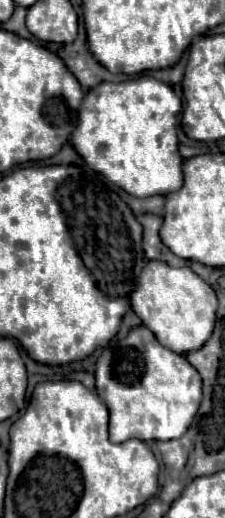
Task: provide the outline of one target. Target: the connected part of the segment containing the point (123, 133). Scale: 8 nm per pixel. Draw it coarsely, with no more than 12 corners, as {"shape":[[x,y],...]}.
{"shape":[[99,83],[71,145],[133,197],[183,185],[181,99]]}

